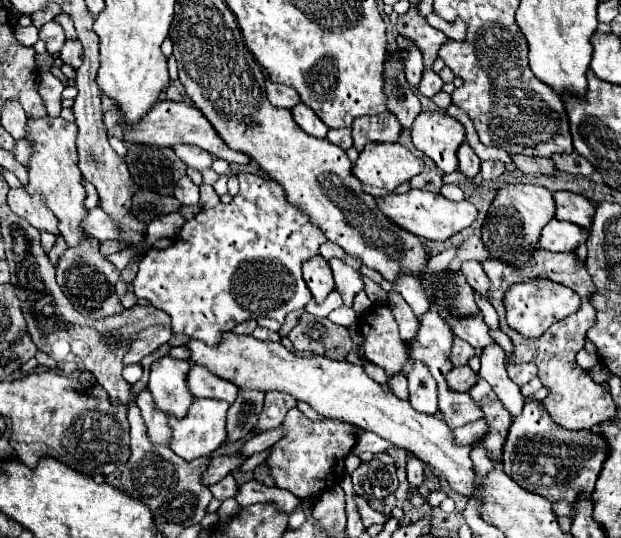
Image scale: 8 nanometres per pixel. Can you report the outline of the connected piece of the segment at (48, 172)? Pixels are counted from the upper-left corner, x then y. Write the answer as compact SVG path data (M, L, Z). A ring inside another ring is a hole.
M40 117L40 119L28 119L28 133L26 137L34 141L34 155L28 161L28 193L42 195L46 199L46 205L58 219L58 231L68 243L68 247L78 247L80 243L88 241L86 231L82 229L82 219L86 217L88 209L84 205L86 201L86 189L84 189L84 177L78 169L78 155L76 155L76 125L64 121L62 117Z

